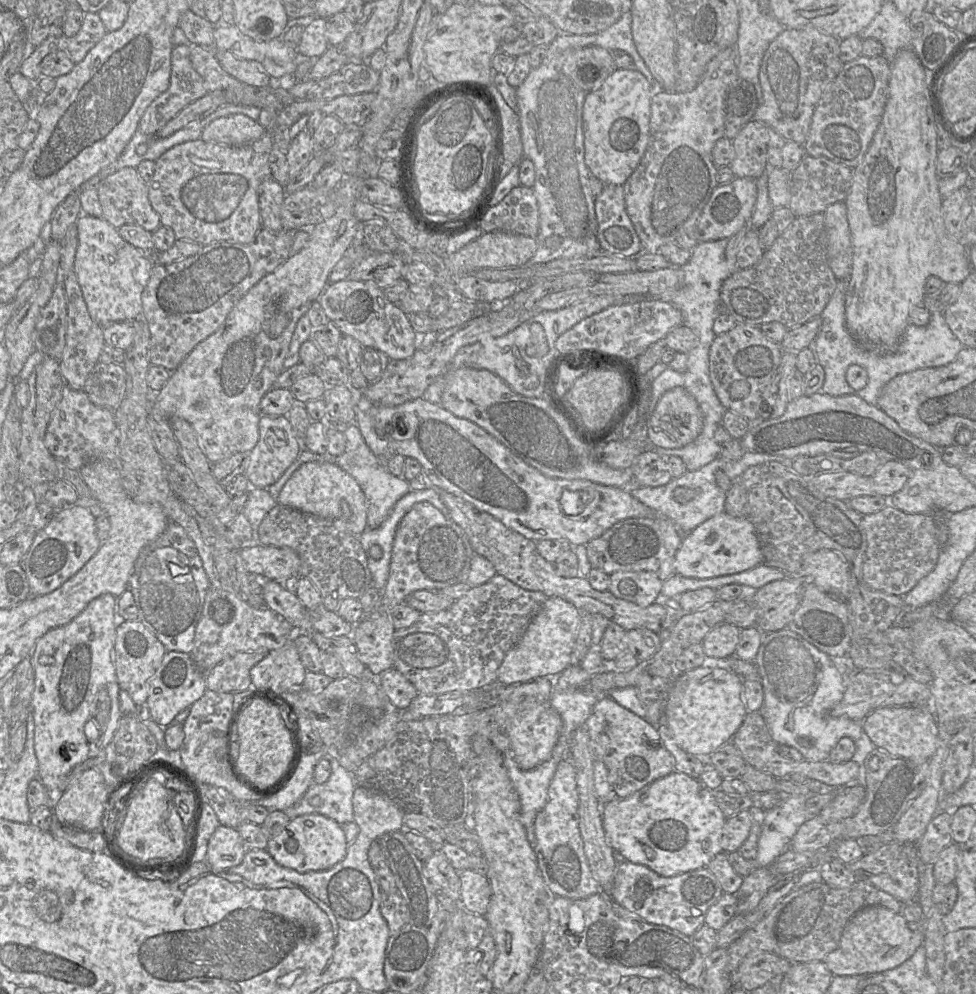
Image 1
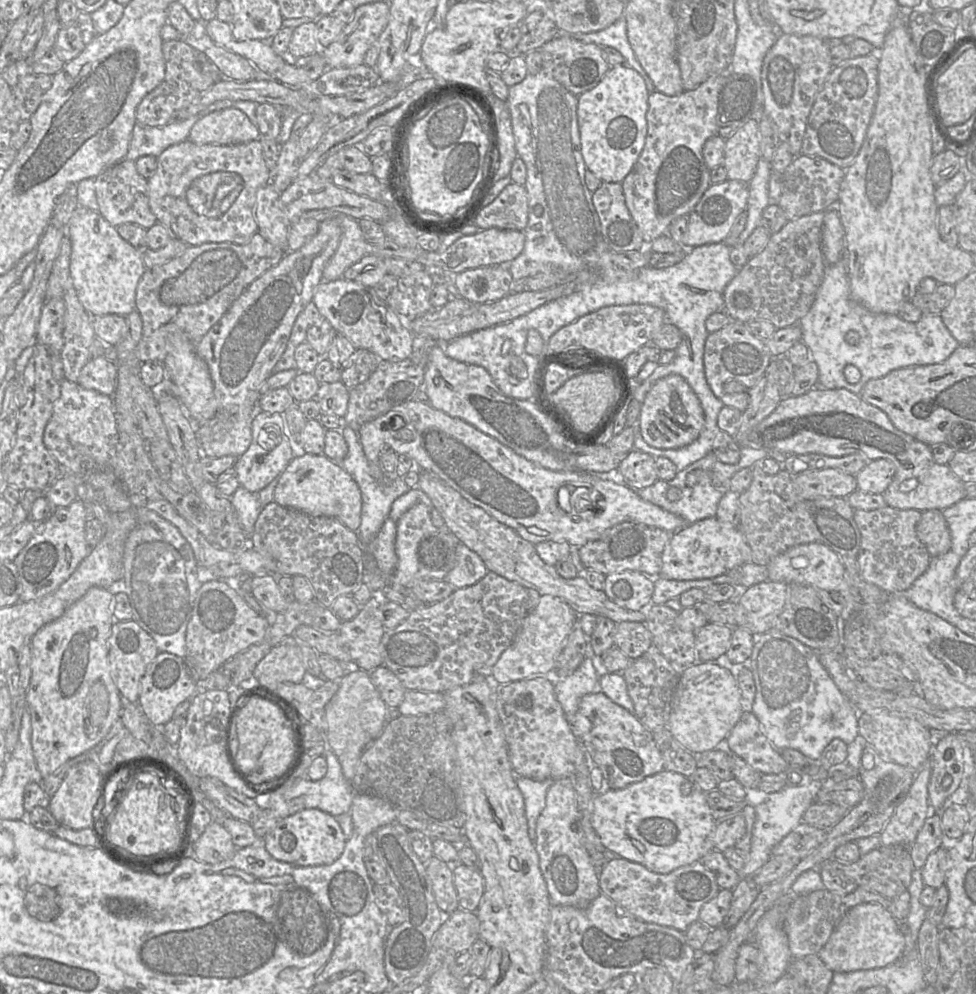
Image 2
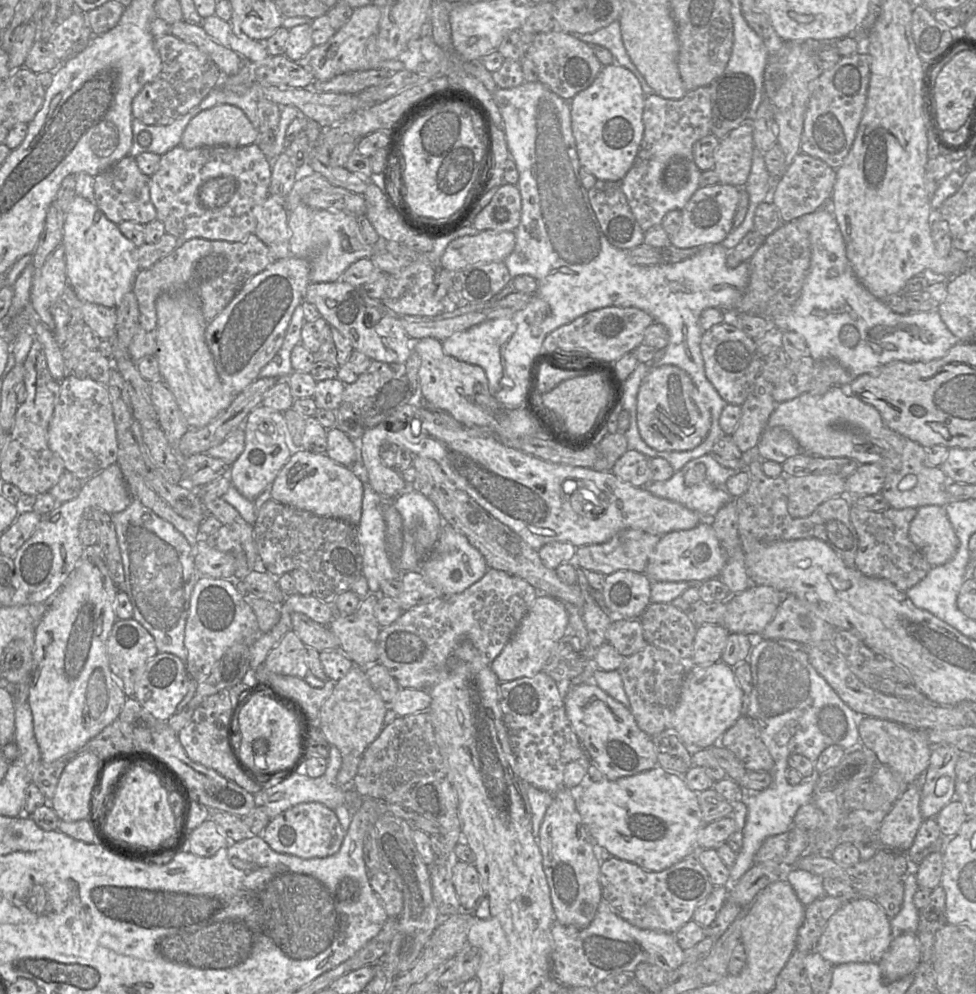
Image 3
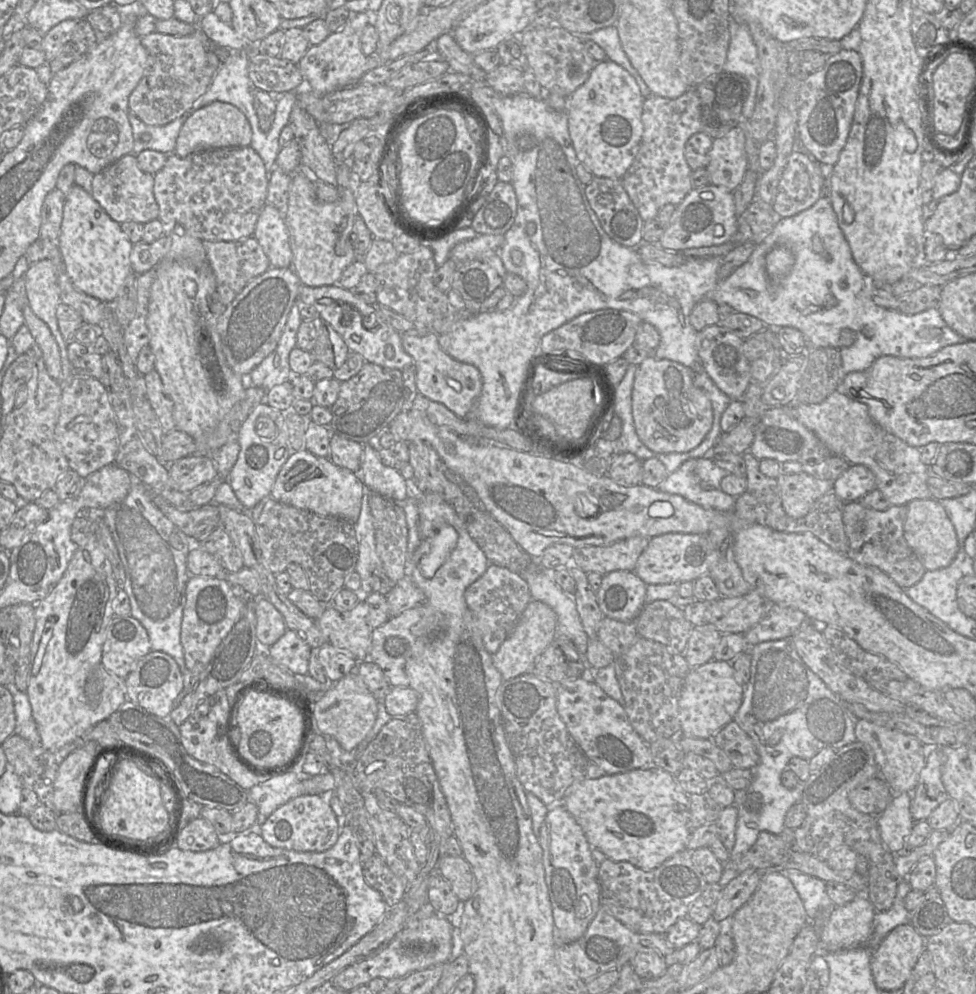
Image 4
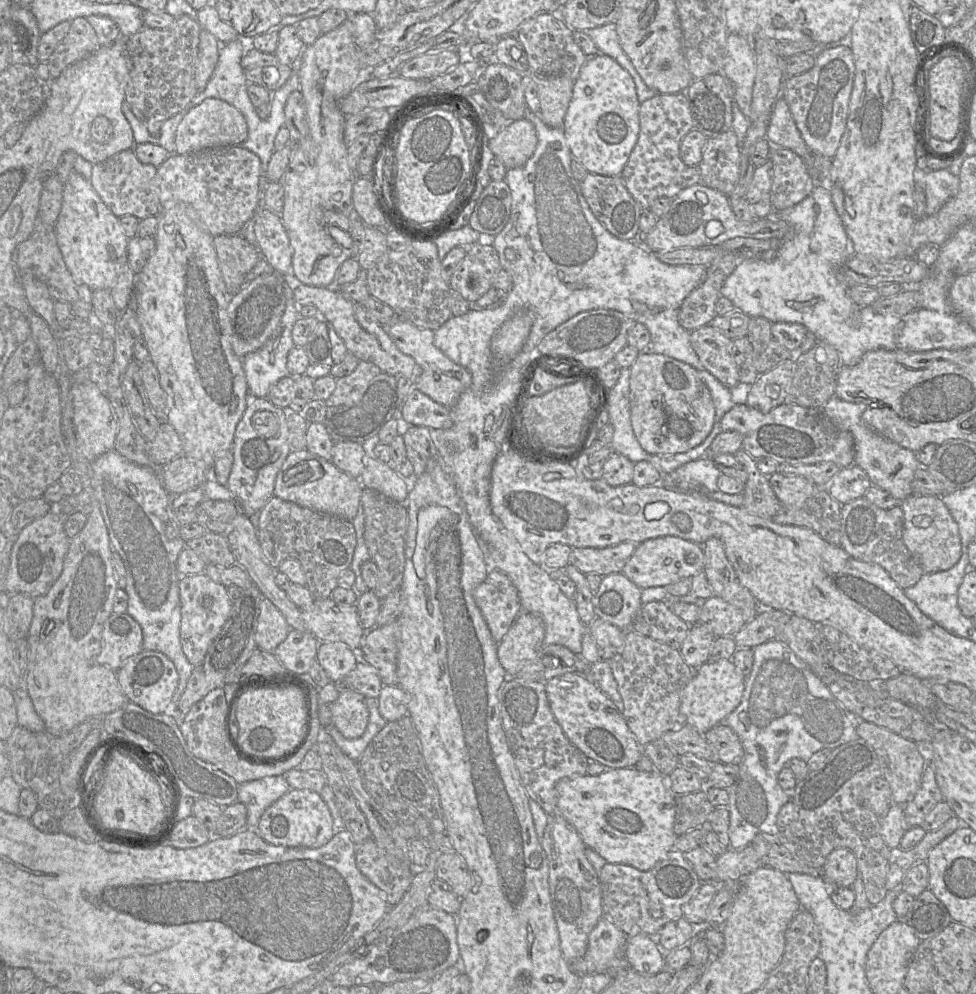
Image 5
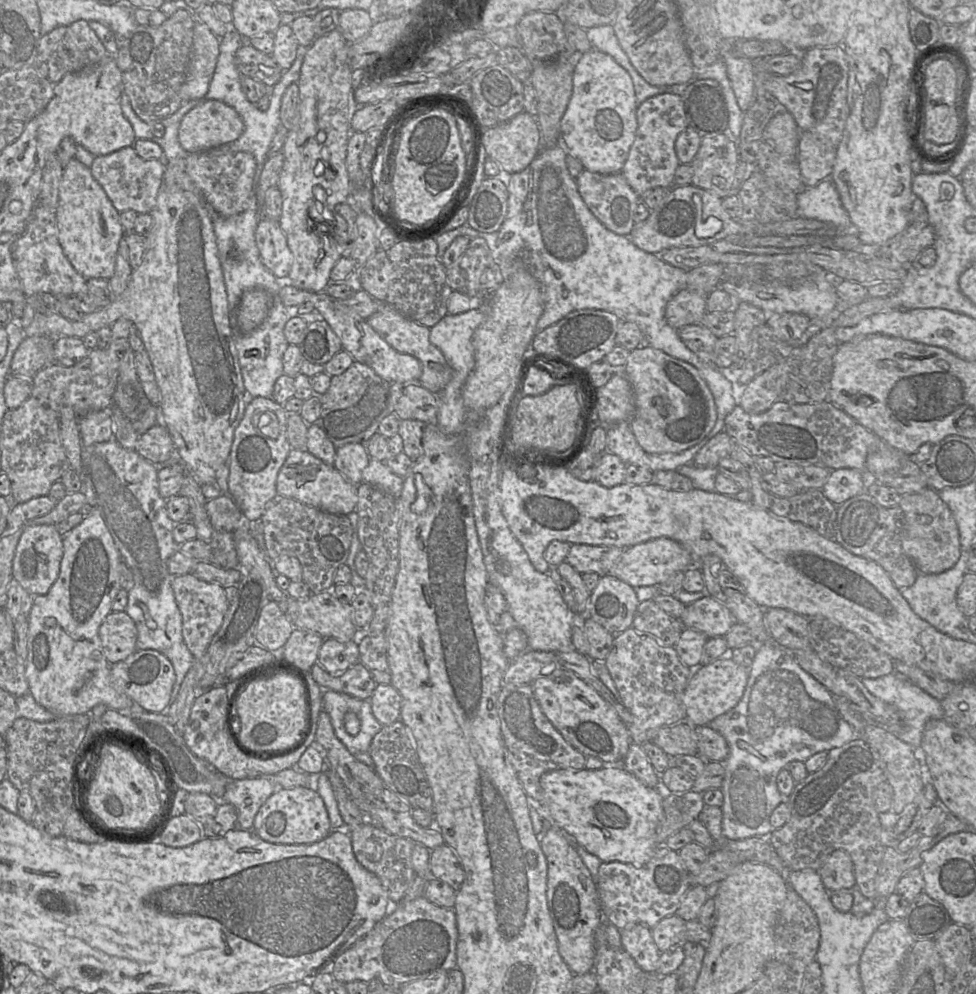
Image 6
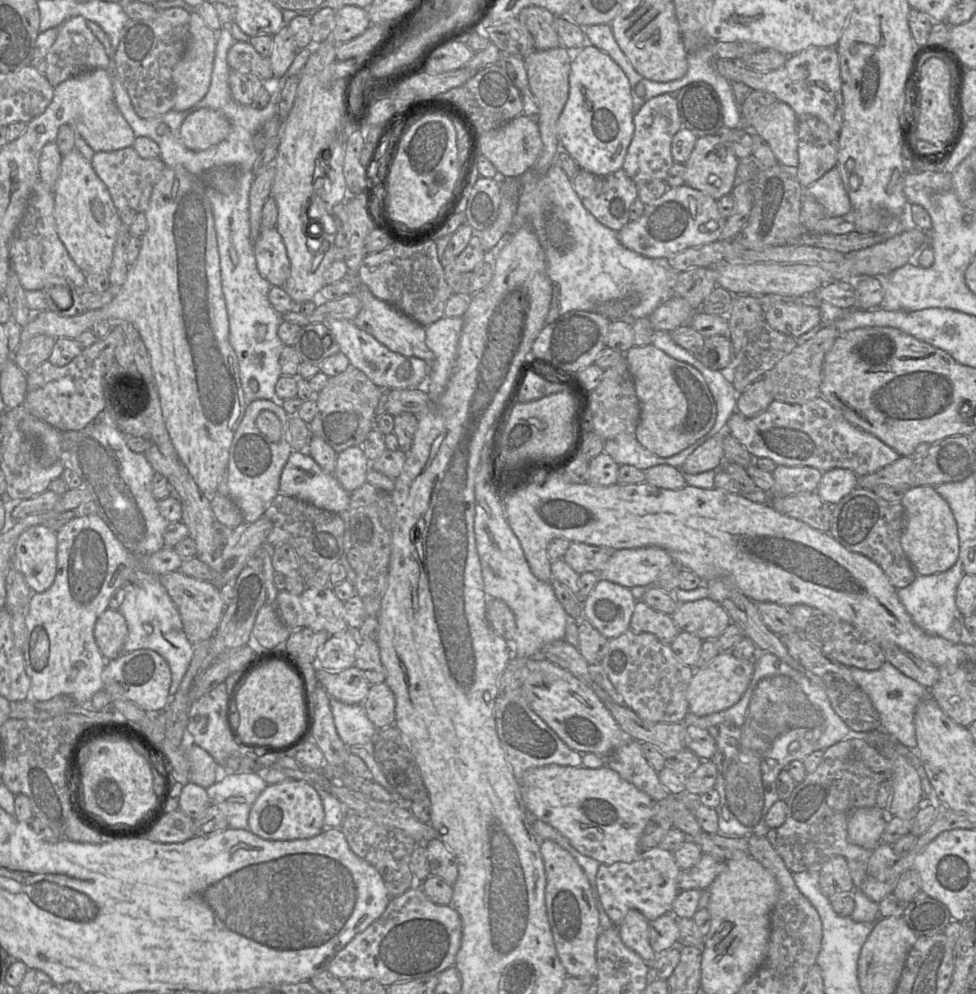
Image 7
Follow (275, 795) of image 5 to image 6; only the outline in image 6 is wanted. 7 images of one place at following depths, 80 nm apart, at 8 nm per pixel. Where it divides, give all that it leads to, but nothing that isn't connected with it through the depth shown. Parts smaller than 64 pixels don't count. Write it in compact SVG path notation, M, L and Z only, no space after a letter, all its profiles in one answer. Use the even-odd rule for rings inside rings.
M270 778L229 781L221 801L232 804L236 808L235 829L253 830L257 812L277 789L277 785Z

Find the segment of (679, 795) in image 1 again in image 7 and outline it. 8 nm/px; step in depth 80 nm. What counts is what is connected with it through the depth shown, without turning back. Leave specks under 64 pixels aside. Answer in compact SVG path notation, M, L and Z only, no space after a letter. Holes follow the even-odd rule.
M549 764L530 768L520 780L520 786L527 810L538 820L546 822L563 834L581 854L599 861L600 864L618 861L630 863L639 857L639 841L647 822L654 814L656 801L608 766L588 768Z

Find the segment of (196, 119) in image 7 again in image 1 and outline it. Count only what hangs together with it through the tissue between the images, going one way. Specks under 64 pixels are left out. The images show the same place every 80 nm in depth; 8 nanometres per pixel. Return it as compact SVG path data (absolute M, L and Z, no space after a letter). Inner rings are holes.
M234 114L220 117L207 125L201 140L222 145L249 144L266 133L258 121L243 114Z

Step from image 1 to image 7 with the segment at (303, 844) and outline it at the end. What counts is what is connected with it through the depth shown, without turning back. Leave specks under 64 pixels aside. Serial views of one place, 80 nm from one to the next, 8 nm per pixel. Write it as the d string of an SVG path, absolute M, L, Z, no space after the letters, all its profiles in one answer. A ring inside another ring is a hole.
M286 779L267 785L258 796L248 816L248 829L266 840L308 839L326 829L324 817L323 804L314 787L305 781Z

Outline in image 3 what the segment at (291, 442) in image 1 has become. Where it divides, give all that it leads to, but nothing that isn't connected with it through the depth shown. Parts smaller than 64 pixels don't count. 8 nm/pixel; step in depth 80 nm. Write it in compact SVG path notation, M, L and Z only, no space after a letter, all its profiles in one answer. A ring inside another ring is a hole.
M262 404L254 408L243 424L245 432L245 448L236 461L230 466L228 477L231 484L238 492L248 500L254 501L268 486L276 479L280 470L291 457L290 449L286 444L286 430L284 428L284 412L263 406ZM271 420L274 428L271 434L260 433L257 428L261 421ZM279 448L279 453L273 455L273 451Z

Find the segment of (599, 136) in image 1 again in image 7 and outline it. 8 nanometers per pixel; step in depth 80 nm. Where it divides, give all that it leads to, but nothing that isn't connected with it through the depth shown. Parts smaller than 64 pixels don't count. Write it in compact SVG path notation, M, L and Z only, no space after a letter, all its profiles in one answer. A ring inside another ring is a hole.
M585 45L577 52L573 52L568 99L556 124L561 150L566 151L582 170L595 175L614 173L622 168L632 140L633 118L630 82L621 67L607 53L593 45Z

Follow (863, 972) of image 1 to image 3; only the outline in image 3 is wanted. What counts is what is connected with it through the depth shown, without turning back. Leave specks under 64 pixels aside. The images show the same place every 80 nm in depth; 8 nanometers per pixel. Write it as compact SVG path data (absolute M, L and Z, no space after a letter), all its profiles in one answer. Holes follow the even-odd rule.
M856 897L832 915L815 951L834 966L850 962L878 964L893 938L890 918L880 905L874 899Z

